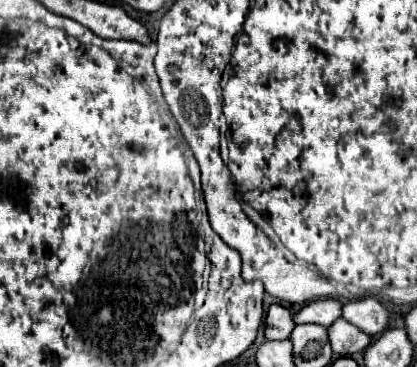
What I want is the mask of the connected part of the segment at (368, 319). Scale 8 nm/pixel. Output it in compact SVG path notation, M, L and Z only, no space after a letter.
M364 297L358 301L348 301L342 305L342 319L356 325L370 337L380 335L390 319L390 313L374 297Z

